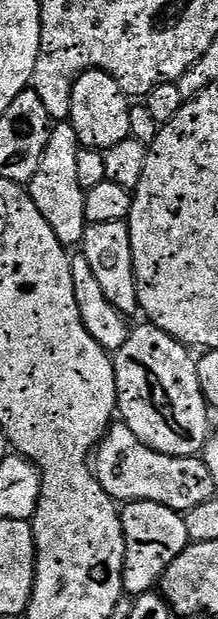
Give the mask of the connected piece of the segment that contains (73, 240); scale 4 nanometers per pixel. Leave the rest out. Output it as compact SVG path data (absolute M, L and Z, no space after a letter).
M58 123L53 129L49 145L43 154L43 162L39 162L39 170L35 178L27 185L29 197L33 199L35 206L39 206L39 214L47 218L59 242L66 246L80 245L84 241L85 230L89 224L85 205L87 190L79 182L79 154L82 150L72 123Z

